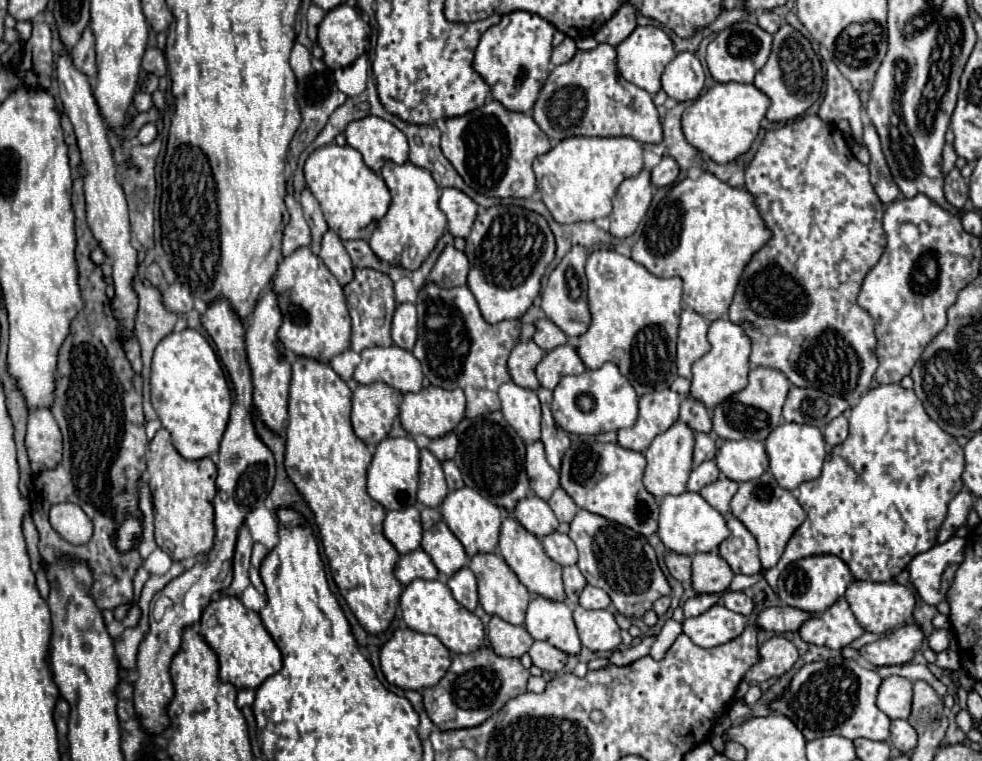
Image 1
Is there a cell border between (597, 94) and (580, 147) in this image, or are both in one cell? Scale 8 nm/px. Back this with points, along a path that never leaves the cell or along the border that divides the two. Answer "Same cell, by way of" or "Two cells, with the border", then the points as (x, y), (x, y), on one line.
Two cells, with the border (552, 146), (559, 144), (562, 140), (576, 136), (602, 138), (627, 136), (634, 138), (641, 145), (656, 144)

